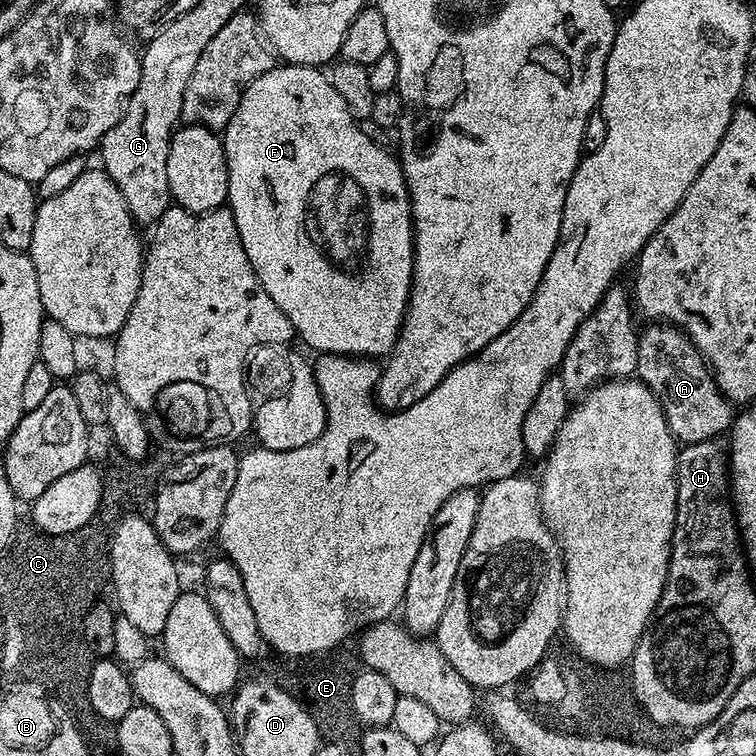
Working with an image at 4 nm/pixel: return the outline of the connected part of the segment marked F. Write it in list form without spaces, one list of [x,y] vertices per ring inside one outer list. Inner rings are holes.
[[[285,63],[271,68],[266,74],[254,78],[238,102],[238,110],[222,133],[224,157],[228,167],[227,207],[234,214],[238,226],[238,238],[242,238],[242,250],[258,274],[258,282],[274,298],[274,306],[286,314],[292,324],[292,331],[301,336],[316,354],[338,354],[357,358],[384,358],[396,345],[400,329],[404,326],[404,314],[408,311],[408,294],[412,290],[412,202],[408,195],[406,178],[400,169],[400,161],[380,144],[375,144],[361,125],[346,110],[346,102],[338,95],[338,90],[328,81],[327,75],[319,67]]]

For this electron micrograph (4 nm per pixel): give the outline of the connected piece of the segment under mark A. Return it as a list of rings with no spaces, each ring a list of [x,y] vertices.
[[[652,322],[647,326],[649,328],[645,332],[643,329],[639,333],[640,345],[638,346],[635,375],[659,398],[672,435],[681,445],[706,442],[723,437],[723,432],[725,435],[734,423],[734,405],[731,400],[725,398],[720,387],[716,385],[716,377],[713,376],[711,368],[708,367],[707,360],[692,345],[690,337],[679,328],[663,322]]]

